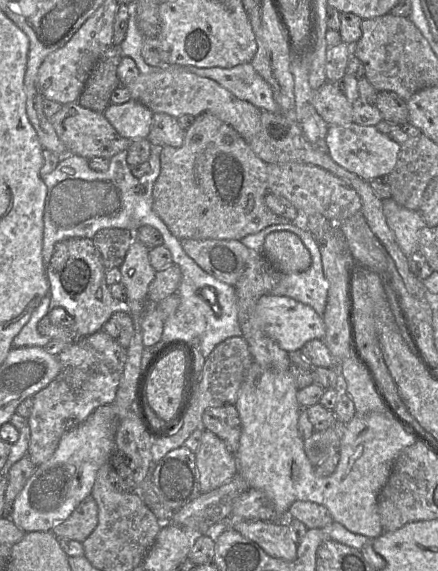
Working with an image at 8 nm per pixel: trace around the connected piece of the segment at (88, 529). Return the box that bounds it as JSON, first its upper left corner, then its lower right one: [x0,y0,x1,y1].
[52,495,98,543]

